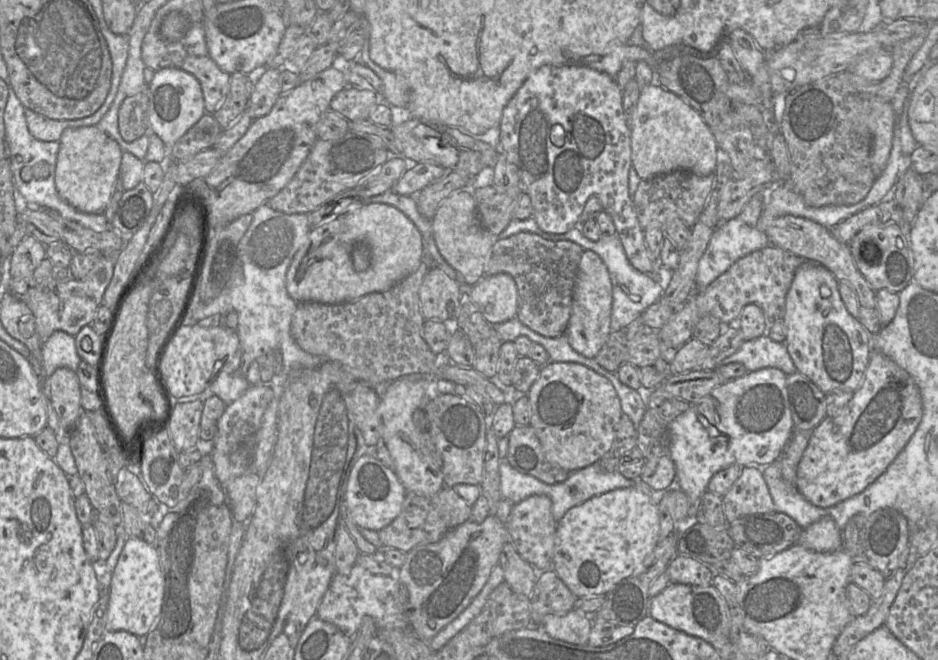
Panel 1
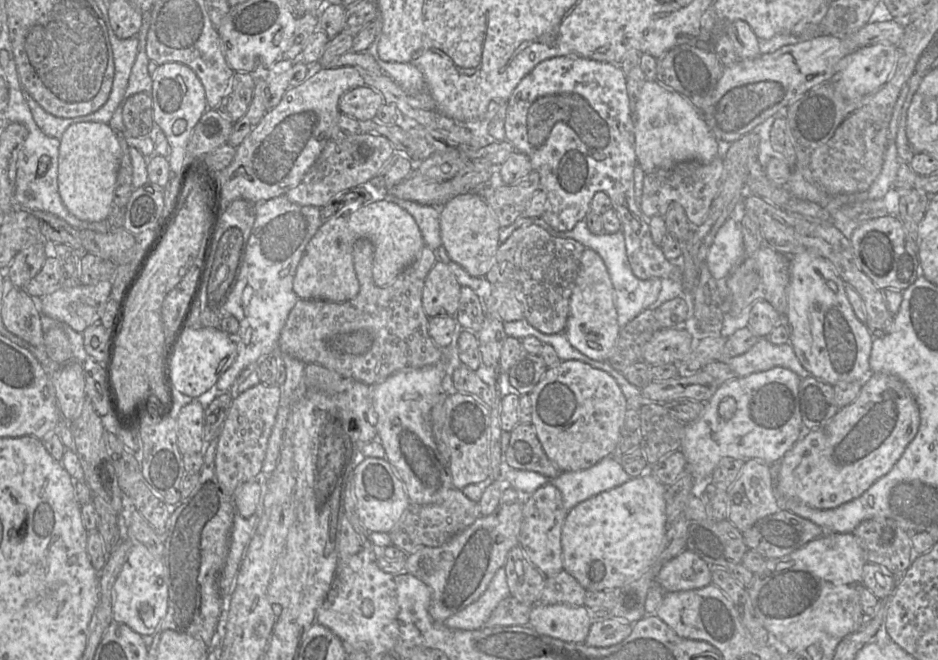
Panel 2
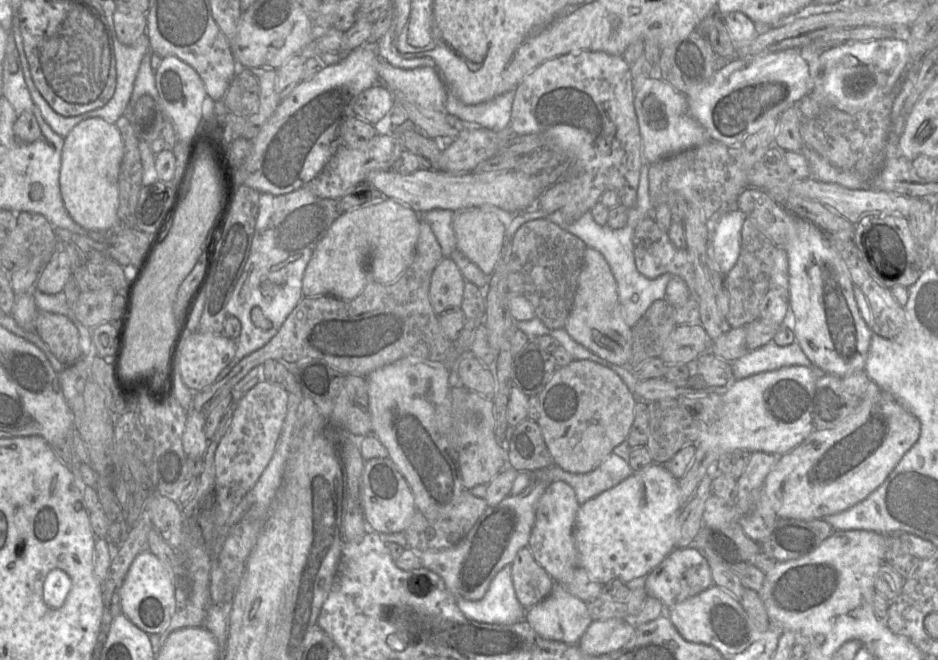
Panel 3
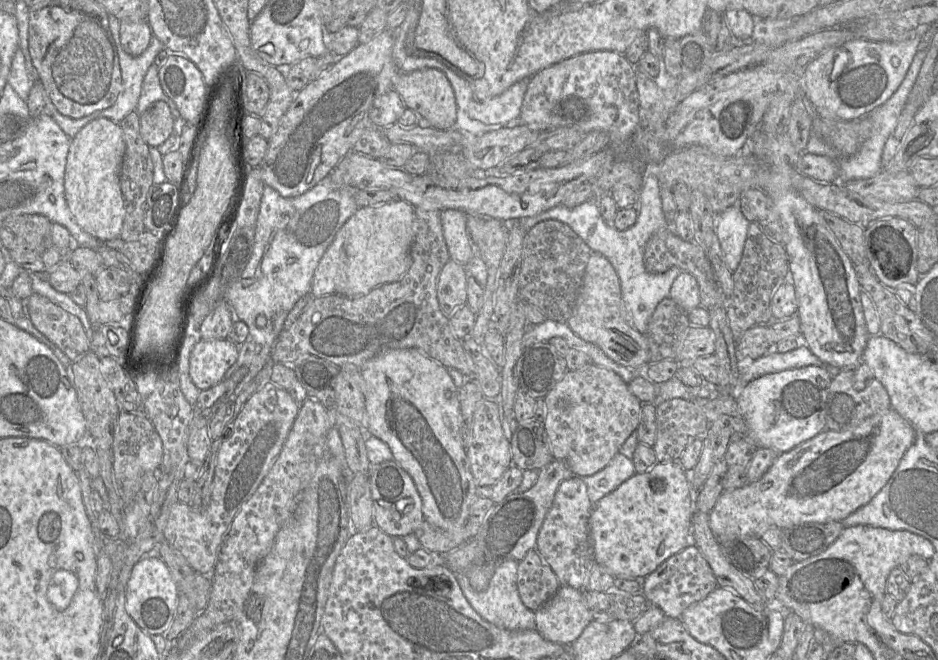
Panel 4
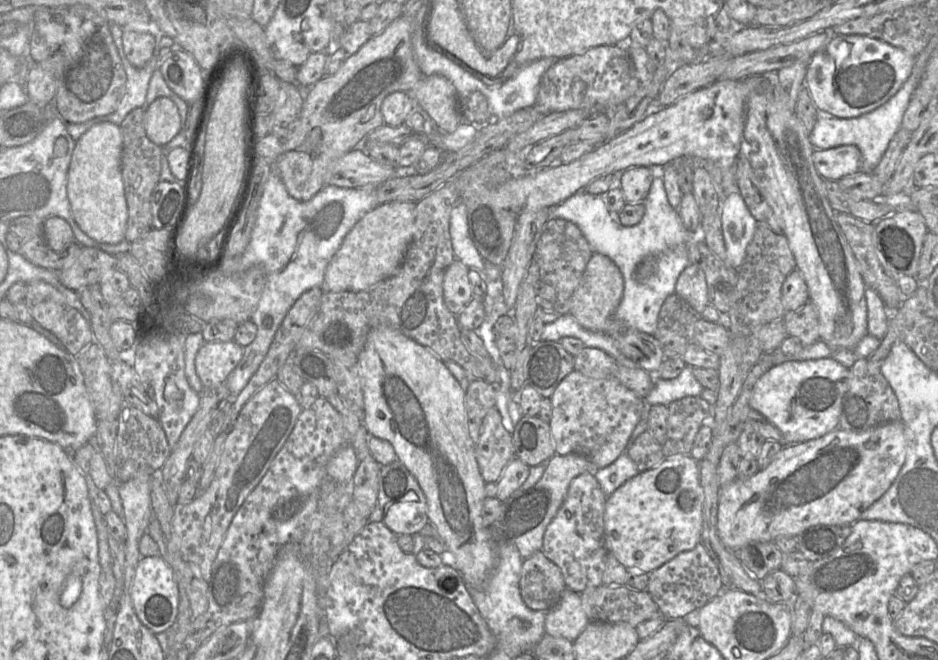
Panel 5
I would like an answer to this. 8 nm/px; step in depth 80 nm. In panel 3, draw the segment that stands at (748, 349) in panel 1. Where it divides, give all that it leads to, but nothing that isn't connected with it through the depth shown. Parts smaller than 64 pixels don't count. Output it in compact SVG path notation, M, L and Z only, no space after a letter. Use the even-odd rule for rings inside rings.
M770 342L755 350L748 351L742 357L729 363L734 380L789 366L808 367L813 371L816 378L829 375L807 358L797 342L782 347Z

